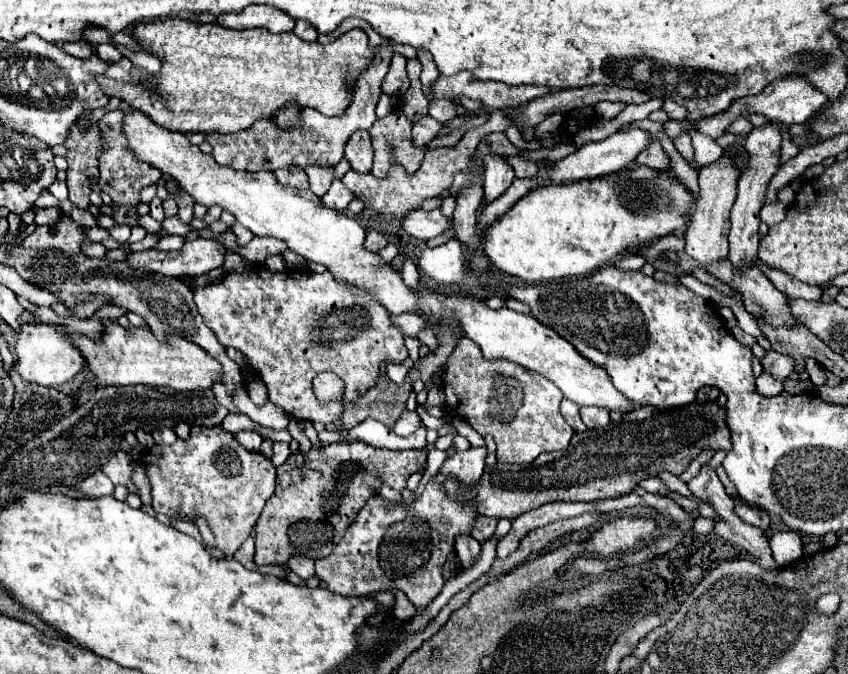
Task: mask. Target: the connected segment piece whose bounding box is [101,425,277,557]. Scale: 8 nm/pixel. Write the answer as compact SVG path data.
M191 427L189 439L177 439L173 445L153 445L141 459L129 457L129 449L119 449L101 471L115 483L139 493L133 483L133 471L141 467L151 483L151 499L155 513L163 513L171 519L187 517L197 521L203 517L215 535L215 547L233 557L233 553L251 535L253 525L265 507L265 501L275 489L275 465L259 451L247 451L231 433L219 427Z

